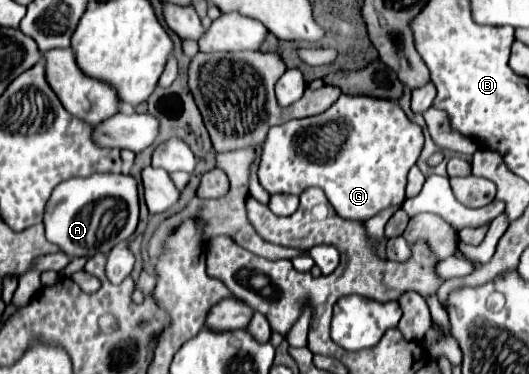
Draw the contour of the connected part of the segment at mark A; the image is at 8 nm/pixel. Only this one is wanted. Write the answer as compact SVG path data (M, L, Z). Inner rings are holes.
M92 174L86 178L70 178L58 184L46 204L46 214L44 214L44 226L46 226L46 238L48 242L60 246L62 252L68 256L94 256L98 252L108 254L110 248L114 248L118 242L130 238L138 226L138 182L130 174Z

